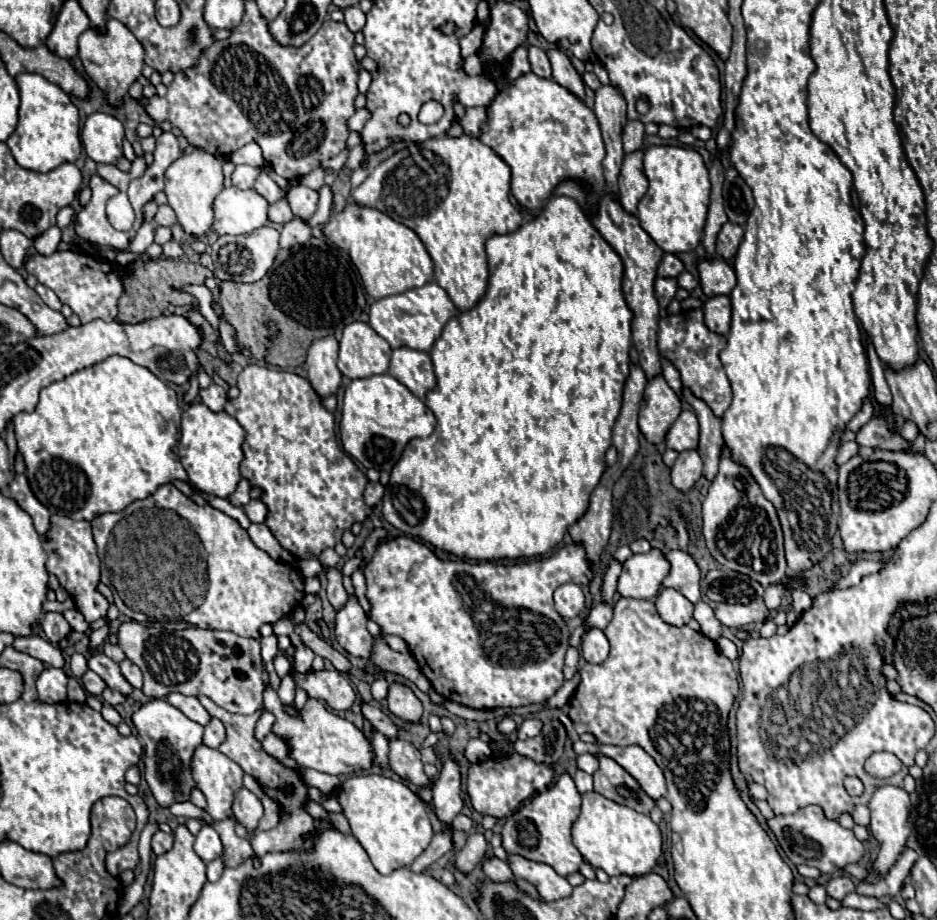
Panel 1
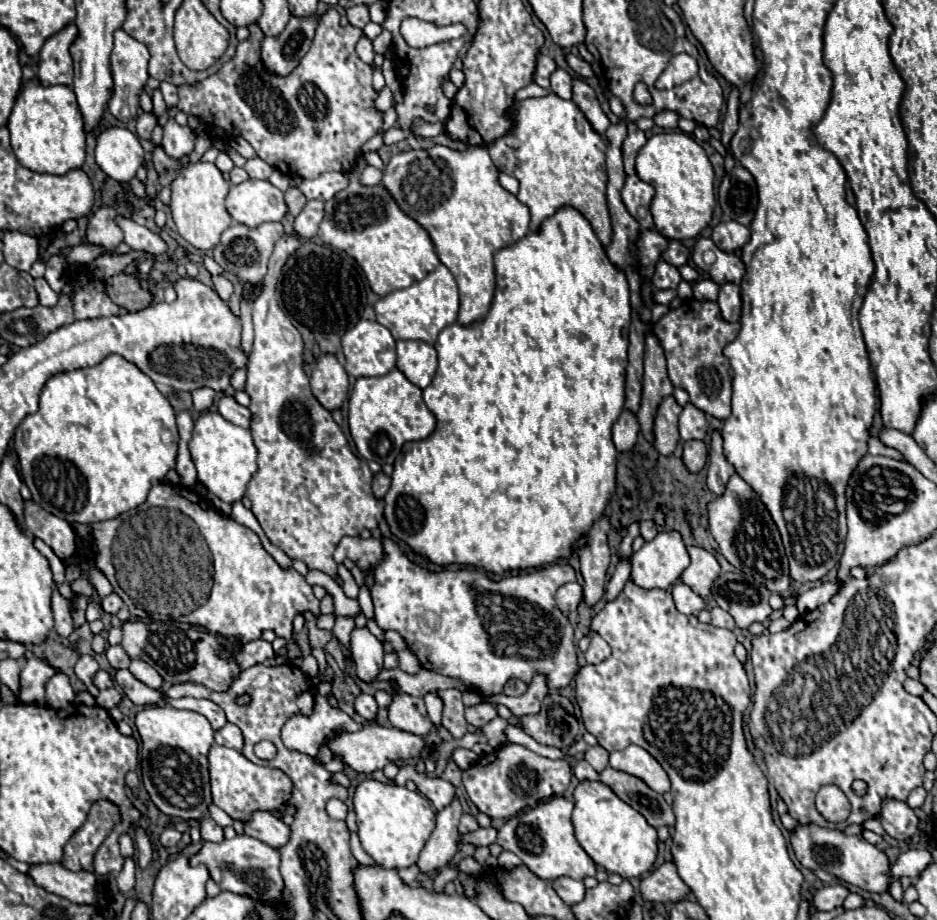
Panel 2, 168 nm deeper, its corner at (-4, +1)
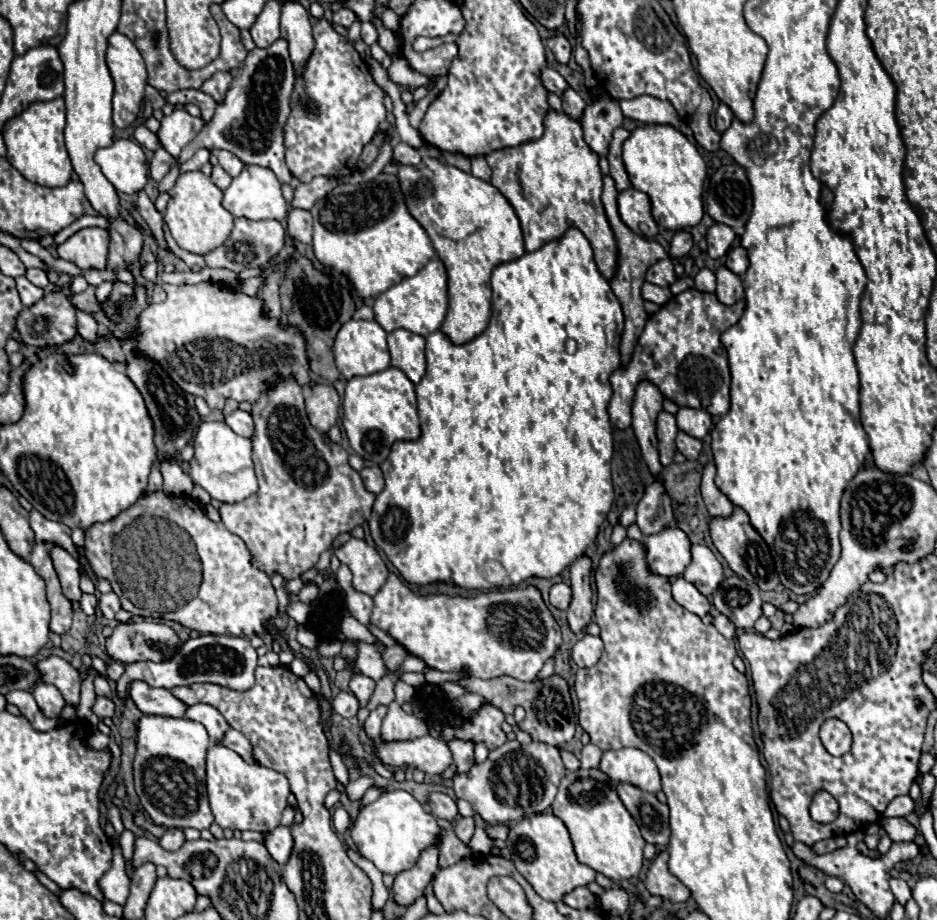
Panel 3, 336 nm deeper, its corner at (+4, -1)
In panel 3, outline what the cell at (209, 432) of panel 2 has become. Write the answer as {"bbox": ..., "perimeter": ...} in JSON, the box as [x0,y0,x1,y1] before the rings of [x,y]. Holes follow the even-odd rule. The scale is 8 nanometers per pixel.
{"bbox":[190,422,258,502],"perimeter":[[[204,422],[194,436],[194,458],[190,476],[218,502],[242,502],[258,488],[252,464],[252,442],[232,432],[226,422]]]}

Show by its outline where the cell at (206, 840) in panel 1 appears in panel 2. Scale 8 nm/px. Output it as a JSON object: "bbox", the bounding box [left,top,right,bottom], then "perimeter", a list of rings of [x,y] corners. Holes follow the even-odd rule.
{"bbox":[136,706,222,842],"perimeter":[[[146,706],[136,714],[136,728],[142,738],[142,780],[158,810],[170,818],[196,818],[202,824],[202,842],[222,842],[222,828],[208,816],[212,796],[206,756],[214,744],[214,730],[210,722],[198,712],[176,710],[172,706]]]}

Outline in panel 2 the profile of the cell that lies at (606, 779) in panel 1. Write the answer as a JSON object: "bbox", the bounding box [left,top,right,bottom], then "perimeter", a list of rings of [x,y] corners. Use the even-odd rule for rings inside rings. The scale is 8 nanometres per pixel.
{"bbox":[600,766,674,828],"perimeter":[[[608,766],[600,772],[600,780],[606,786],[610,786],[620,800],[624,800],[634,810],[638,810],[654,828],[674,824],[672,808],[666,804],[666,800],[658,792],[650,790],[640,778]]]}

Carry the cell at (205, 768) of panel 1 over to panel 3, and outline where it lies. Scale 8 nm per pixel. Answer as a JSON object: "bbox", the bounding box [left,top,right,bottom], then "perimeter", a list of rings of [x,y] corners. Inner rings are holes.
{"bbox":[206,744,290,832],"perimeter":[[[222,744],[208,748],[206,788],[216,824],[220,828],[230,828],[234,832],[236,830],[266,832],[280,826],[280,816],[288,804],[290,794],[290,786],[284,774],[260,764],[248,764],[234,750]]]}

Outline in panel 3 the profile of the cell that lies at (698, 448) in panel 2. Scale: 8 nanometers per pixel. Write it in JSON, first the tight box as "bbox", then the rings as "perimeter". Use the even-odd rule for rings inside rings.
{"bbox":[676,432,702,460],"perimeter":[[[678,432],[678,436],[676,436],[676,446],[678,446],[678,450],[680,450],[686,458],[694,460],[694,458],[698,458],[698,454],[700,454],[700,450],[702,450],[702,440],[692,438],[692,436],[688,436],[686,432]]]}

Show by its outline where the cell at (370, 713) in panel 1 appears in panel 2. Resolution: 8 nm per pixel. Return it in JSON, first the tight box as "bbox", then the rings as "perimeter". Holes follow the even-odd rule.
{"bbox":[354,694,378,722],"perimeter":[[[360,694],[354,702],[354,708],[360,716],[364,716],[368,722],[374,722],[376,716],[378,716],[378,704],[374,700],[374,696],[370,694]]]}

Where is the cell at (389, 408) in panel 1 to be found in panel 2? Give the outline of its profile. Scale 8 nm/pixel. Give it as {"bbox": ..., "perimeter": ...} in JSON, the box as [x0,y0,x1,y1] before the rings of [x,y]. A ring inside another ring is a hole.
{"bbox":[348,370,436,464],"perimeter":[[[392,370],[378,378],[358,378],[348,406],[348,426],[358,454],[378,464],[394,464],[400,448],[412,440],[428,438],[436,424],[434,414],[424,406],[422,390],[406,380],[400,370]]]}

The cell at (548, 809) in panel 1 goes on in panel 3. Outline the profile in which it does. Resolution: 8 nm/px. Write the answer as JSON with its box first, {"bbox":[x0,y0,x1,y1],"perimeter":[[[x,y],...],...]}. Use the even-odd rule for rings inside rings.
{"bbox":[508,814,596,902],"perimeter":[[[534,814],[530,818],[522,818],[520,822],[512,824],[508,846],[512,852],[512,862],[516,864],[518,872],[530,882],[530,886],[550,902],[560,902],[568,892],[578,886],[588,886],[596,872],[576,860],[570,834],[560,818],[554,814]]]}

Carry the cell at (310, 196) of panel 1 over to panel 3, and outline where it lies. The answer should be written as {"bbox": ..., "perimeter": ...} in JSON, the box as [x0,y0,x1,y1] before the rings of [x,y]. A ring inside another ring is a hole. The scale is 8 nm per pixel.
{"bbox":[288,208,312,244],"perimeter":[[[292,208],[288,214],[288,234],[304,244],[312,244],[312,216],[308,210]]]}

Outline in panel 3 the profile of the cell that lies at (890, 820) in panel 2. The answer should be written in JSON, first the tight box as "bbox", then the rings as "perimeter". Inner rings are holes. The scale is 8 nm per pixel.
{"bbox":[882,818,916,842],"perimeter":[[[886,818],[882,820],[882,824],[886,828],[886,834],[894,842],[908,842],[916,836],[916,828],[906,818]]]}

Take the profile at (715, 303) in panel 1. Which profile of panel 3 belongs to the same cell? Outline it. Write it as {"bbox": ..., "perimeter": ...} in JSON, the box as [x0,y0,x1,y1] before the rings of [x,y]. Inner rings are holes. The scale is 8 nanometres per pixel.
{"bbox":[716,266,744,304],"perimeter":[[[720,266],[716,270],[716,278],[718,278],[718,288],[716,288],[716,296],[722,304],[734,304],[736,300],[740,300],[744,296],[744,286],[740,276],[736,276],[734,272],[730,272],[728,268]]]}

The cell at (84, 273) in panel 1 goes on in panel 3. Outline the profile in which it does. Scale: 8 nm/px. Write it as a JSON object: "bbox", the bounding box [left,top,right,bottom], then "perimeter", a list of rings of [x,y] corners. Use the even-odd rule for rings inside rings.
{"bbox":[76,310,98,342],"perimeter":[[[76,310],[76,318],[78,318],[78,334],[82,336],[82,340],[94,342],[98,332],[98,322],[92,318],[92,314],[82,310]]]}

